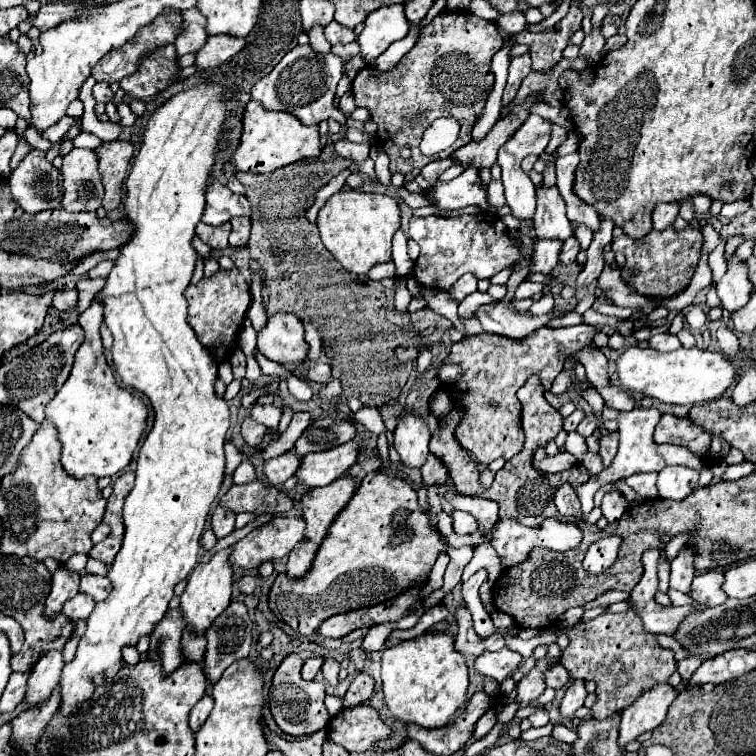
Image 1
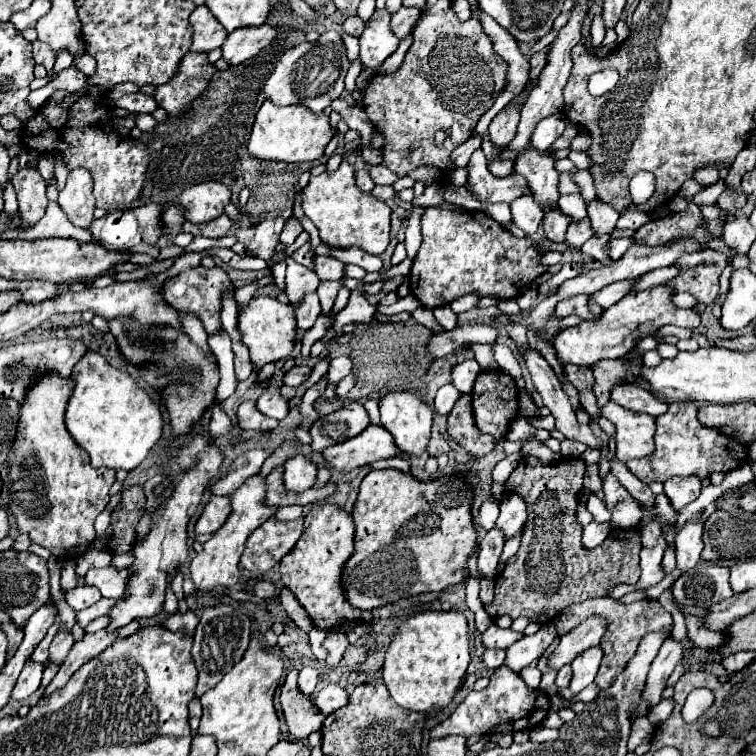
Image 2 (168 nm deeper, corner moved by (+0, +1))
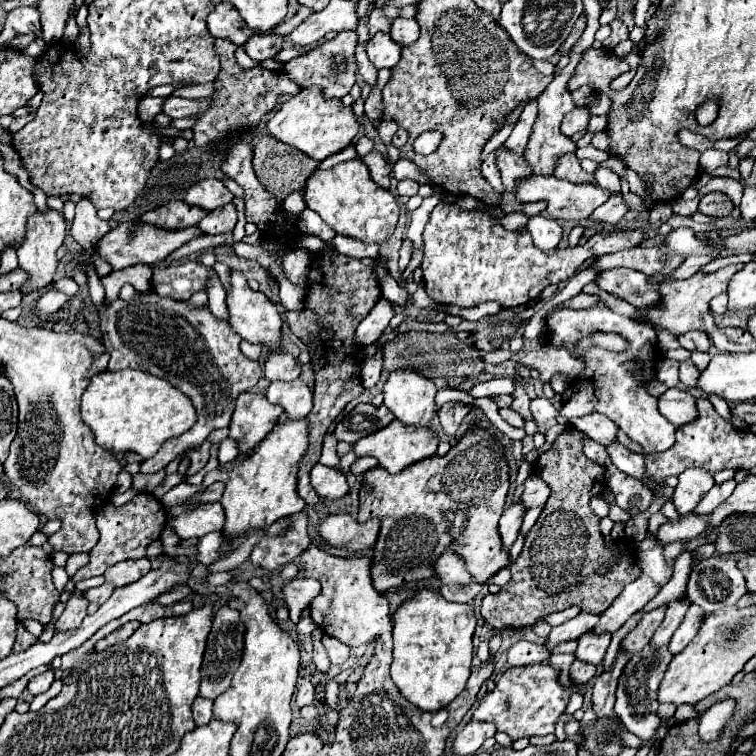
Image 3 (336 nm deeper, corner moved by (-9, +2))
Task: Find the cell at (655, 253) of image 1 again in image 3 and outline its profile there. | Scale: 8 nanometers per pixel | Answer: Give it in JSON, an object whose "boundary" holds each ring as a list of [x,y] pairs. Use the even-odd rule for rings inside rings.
{"boundary":[[[708,193],[698,203],[698,211],[700,213],[716,218],[730,216],[732,207],[734,205],[728,201],[728,197],[724,193]]]}

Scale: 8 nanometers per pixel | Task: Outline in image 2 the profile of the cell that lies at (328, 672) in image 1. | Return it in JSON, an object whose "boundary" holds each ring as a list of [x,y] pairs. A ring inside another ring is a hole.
{"boundary":[[[329,632],[329,634],[337,634],[337,636],[329,636],[329,638],[325,640],[325,648],[327,648],[327,658],[325,658],[325,662],[327,662],[327,666],[335,668],[335,666],[339,664],[339,660],[343,658],[343,652],[347,650],[349,642],[347,642],[347,638],[341,636],[339,632]]]}

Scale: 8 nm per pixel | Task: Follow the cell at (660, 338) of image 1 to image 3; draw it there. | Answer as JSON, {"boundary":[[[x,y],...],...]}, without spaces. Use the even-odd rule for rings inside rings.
{"boundary":[[[684,359],[684,361],[680,363],[680,381],[682,381],[686,387],[694,387],[694,377],[698,377],[696,365],[694,365],[690,359]]]}

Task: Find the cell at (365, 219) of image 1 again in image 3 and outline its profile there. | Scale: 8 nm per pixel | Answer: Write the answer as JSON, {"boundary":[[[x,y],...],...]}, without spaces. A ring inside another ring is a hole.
{"boundary":[[[356,157],[344,161],[328,171],[316,169],[306,181],[304,189],[306,207],[316,211],[324,223],[328,223],[338,235],[360,239],[362,243],[386,243],[398,223],[398,201],[396,197],[370,179],[368,167]]]}

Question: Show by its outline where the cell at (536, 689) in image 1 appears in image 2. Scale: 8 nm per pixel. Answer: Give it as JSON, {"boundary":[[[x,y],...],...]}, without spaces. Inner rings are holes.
{"boundary":[[[589,616],[579,626],[575,626],[569,634],[561,636],[555,652],[549,656],[549,666],[559,668],[571,664],[577,654],[583,650],[597,646],[605,634],[605,618],[603,616]]]}

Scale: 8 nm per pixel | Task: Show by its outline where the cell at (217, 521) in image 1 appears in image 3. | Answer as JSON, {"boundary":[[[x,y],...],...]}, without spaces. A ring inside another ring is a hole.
{"boundary":[[[202,503],[192,513],[170,519],[168,525],[176,531],[180,539],[204,537],[212,531],[220,531],[224,525],[224,507],[222,503]]]}

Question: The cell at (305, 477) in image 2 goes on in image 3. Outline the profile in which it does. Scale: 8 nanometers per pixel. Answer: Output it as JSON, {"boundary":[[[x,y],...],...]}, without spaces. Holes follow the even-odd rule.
{"boundary":[[[316,463],[312,467],[310,483],[320,497],[328,497],[328,499],[340,499],[348,491],[346,477],[338,469],[332,469],[332,467],[326,467],[320,463]]]}

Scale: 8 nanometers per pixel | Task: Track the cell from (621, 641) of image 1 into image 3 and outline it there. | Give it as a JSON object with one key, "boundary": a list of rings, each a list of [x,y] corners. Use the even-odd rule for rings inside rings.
{"boundary":[[[662,605],[662,607],[656,607],[656,609],[648,611],[648,613],[644,613],[642,619],[636,623],[636,627],[630,633],[626,633],[626,637],[620,641],[620,647],[622,647],[622,651],[626,655],[636,655],[636,653],[640,653],[648,645],[652,633],[662,623],[666,609],[668,607]]]}

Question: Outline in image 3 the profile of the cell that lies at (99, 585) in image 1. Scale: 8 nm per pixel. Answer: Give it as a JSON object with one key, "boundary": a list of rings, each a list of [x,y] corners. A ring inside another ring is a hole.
{"boundary":[[[128,559],[128,561],[120,561],[112,567],[108,567],[104,573],[104,579],[108,583],[112,583],[114,587],[124,587],[124,585],[138,581],[148,571],[150,571],[148,559]]]}

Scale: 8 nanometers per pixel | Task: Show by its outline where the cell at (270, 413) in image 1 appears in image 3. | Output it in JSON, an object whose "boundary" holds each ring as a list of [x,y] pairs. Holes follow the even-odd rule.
{"boundary":[[[302,379],[290,383],[272,381],[266,391],[266,397],[270,403],[280,405],[288,419],[304,419],[310,413],[312,391]]]}

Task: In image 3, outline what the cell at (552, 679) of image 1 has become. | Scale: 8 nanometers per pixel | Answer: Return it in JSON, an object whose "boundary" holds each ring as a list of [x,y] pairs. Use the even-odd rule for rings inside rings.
{"boundary":[[[576,659],[576,661],[572,663],[572,667],[570,667],[570,677],[572,677],[572,681],[578,683],[578,685],[588,683],[594,675],[596,675],[596,667],[594,667],[594,665],[586,665],[586,663],[578,661],[578,659]]]}

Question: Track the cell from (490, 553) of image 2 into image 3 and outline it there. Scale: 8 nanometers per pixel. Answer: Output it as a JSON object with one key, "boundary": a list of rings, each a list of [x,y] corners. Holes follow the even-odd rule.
{"boundary":[[[516,501],[514,505],[510,505],[506,511],[504,511],[504,515],[500,517],[500,537],[502,537],[502,547],[504,547],[504,551],[508,551],[512,545],[514,545],[514,541],[516,541],[516,537],[518,537],[518,531],[520,531],[520,525],[522,525],[522,517],[524,517],[524,509],[522,509],[522,505],[520,505],[520,501]]]}

